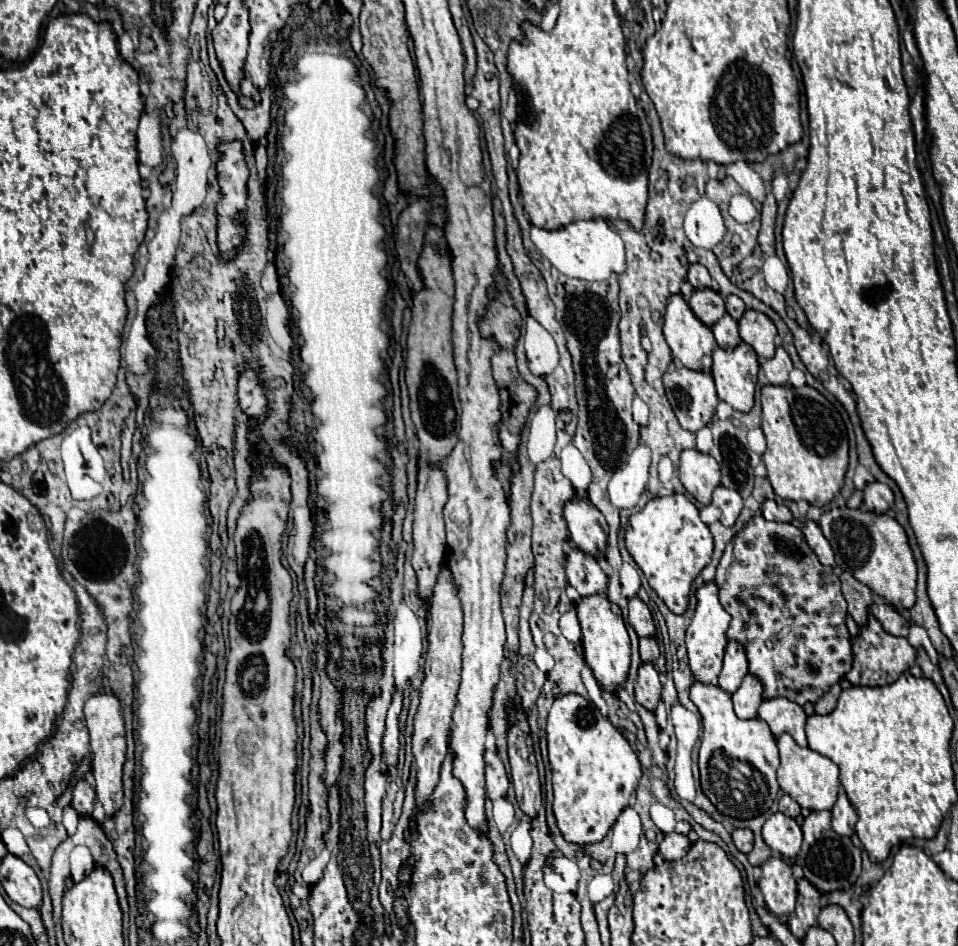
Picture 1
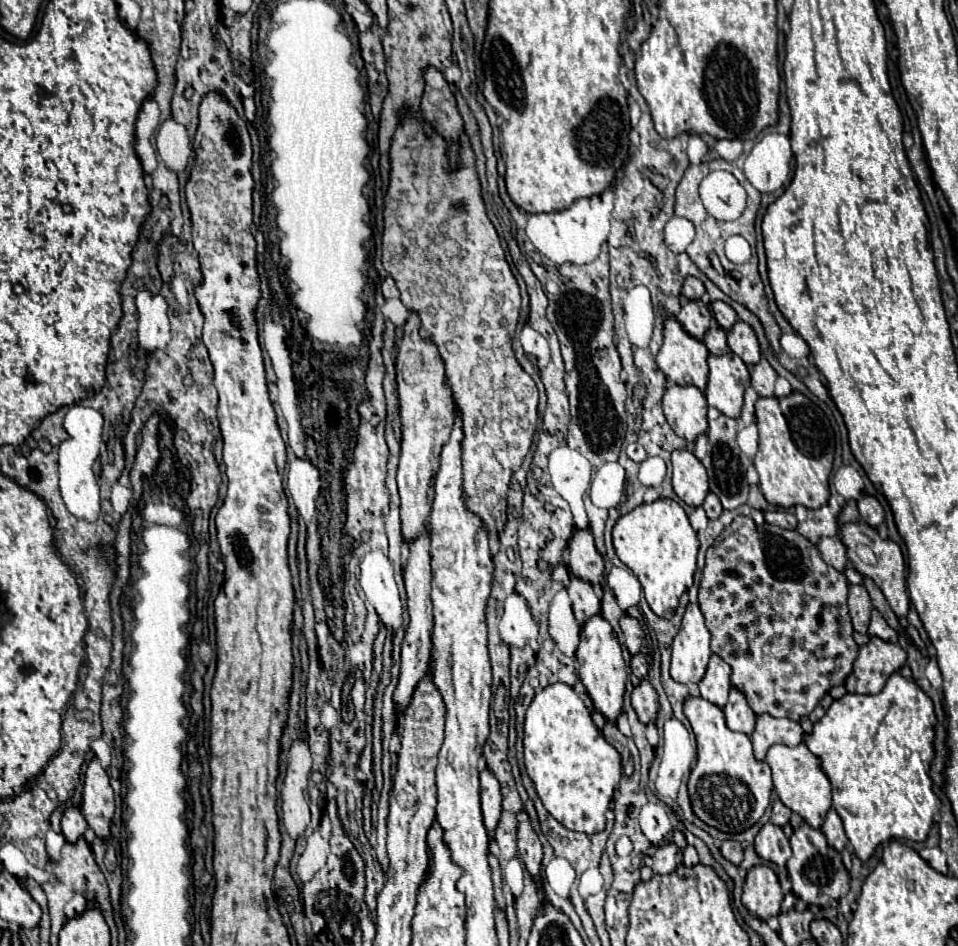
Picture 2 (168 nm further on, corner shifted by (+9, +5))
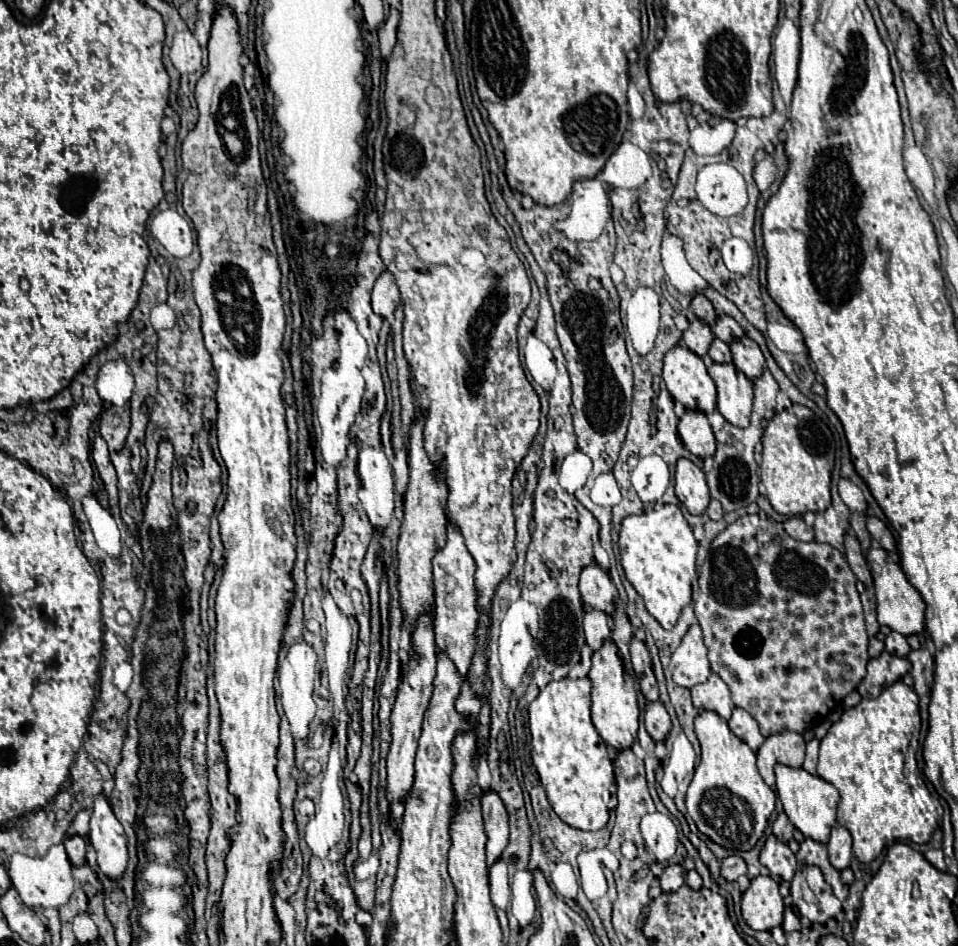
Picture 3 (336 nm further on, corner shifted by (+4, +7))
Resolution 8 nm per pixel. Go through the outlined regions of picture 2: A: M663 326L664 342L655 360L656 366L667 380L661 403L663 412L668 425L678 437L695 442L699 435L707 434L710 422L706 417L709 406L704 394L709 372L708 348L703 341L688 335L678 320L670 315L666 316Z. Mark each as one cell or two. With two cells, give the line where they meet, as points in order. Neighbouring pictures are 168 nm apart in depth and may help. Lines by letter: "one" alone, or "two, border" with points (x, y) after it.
A: two, border (667, 382), (670, 381), (680, 385), (692, 384), (703, 392)

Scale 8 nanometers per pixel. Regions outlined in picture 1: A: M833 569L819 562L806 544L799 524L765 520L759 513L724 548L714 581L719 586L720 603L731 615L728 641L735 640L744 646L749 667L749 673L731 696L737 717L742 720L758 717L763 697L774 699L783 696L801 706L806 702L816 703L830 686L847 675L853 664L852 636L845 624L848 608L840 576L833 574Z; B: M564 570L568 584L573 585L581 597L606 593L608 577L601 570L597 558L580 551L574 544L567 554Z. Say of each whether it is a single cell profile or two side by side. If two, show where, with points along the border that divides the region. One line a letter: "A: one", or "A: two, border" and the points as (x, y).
A: two, border (749, 673), (760, 681), (763, 696)
B: one

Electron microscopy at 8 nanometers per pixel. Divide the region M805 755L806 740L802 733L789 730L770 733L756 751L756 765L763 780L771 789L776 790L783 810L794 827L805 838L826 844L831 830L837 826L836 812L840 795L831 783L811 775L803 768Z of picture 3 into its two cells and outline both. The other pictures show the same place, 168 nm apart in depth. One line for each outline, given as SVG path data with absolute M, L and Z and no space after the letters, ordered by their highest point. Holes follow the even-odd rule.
M789 730L770 733L756 751L756 765L763 780L776 790L775 764L800 767L805 755L806 740L802 733Z
M777 763L774 766L774 775L776 777L776 795L794 827L805 838L815 839L824 844L828 843L831 830L837 826L836 812L840 798L839 791L825 779L811 775L803 766L791 767Z

